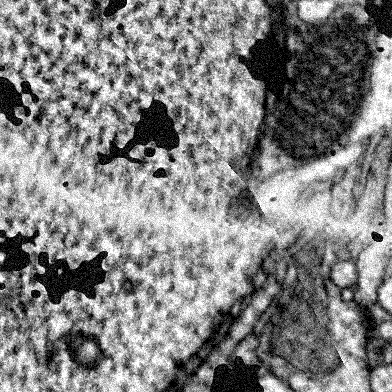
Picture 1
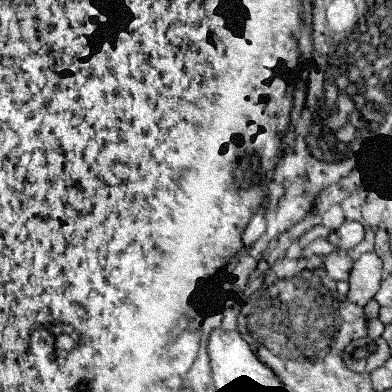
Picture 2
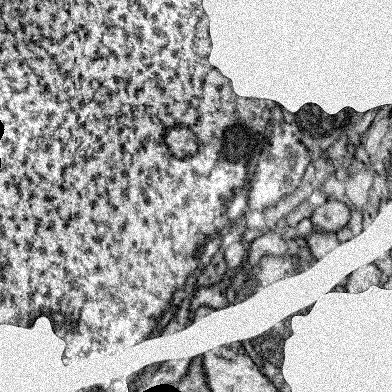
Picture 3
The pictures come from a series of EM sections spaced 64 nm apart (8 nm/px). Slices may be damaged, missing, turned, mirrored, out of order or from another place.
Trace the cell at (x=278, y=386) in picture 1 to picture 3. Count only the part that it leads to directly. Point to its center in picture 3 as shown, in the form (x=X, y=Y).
(x=237, y=388)

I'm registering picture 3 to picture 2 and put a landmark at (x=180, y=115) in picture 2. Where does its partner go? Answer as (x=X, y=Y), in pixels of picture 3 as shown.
(x=172, y=76)

